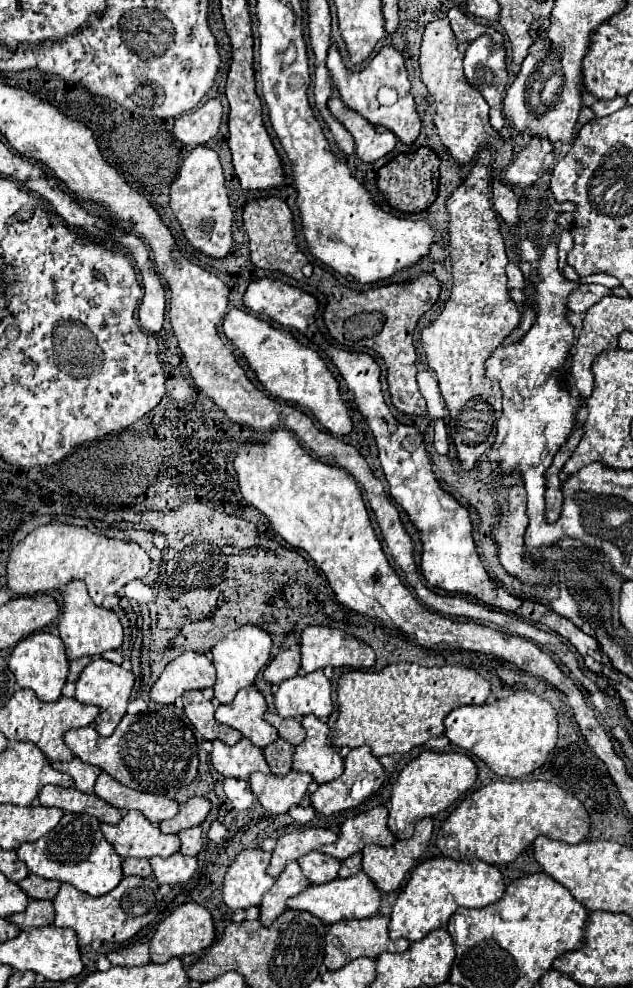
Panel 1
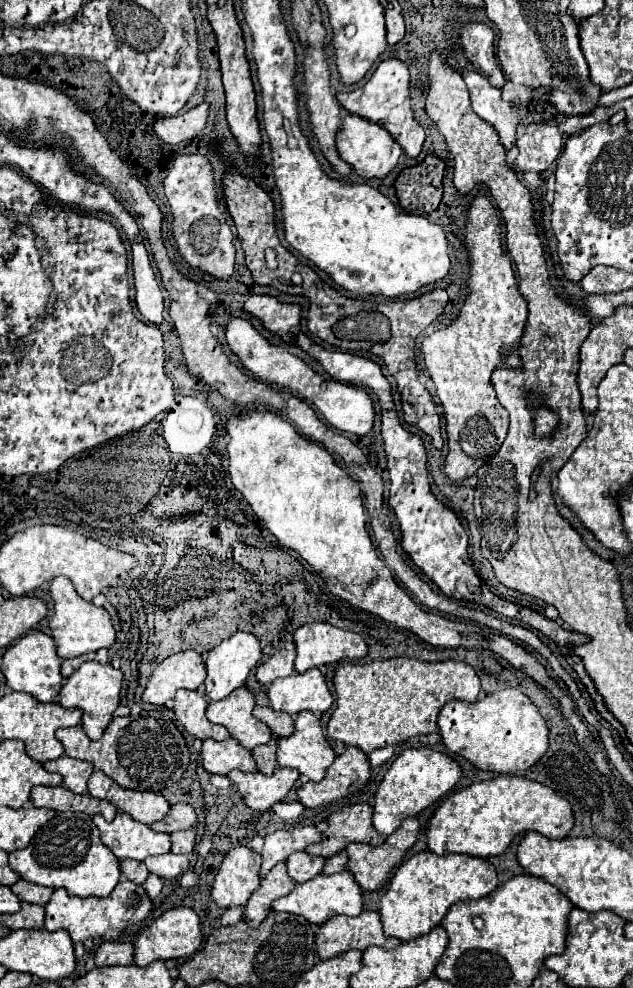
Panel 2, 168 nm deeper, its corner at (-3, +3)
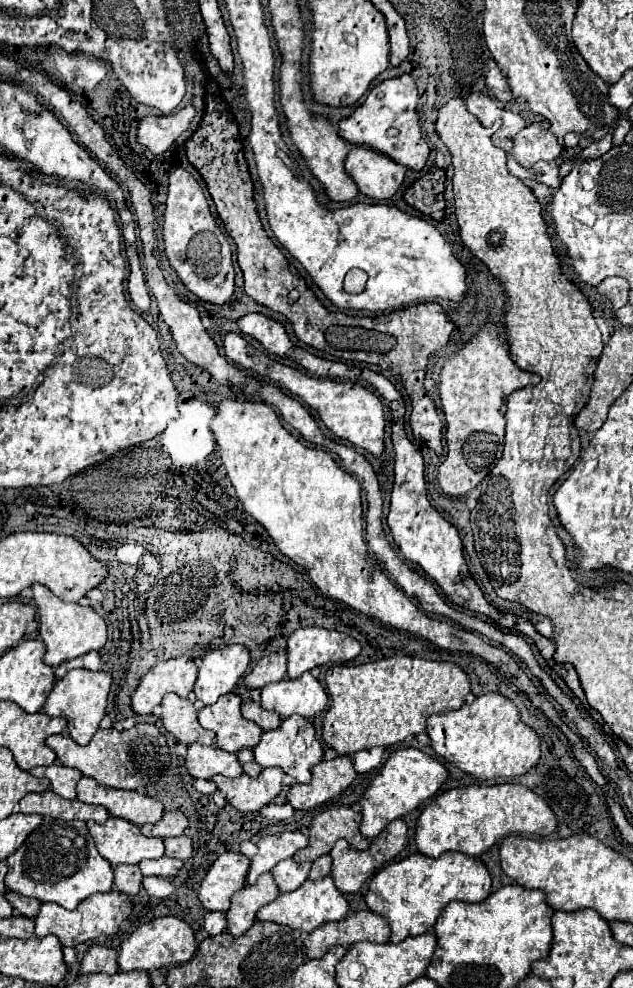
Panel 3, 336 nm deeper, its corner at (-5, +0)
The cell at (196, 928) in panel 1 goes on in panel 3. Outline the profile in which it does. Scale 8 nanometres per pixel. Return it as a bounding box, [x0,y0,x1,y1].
[118,917,196,971]

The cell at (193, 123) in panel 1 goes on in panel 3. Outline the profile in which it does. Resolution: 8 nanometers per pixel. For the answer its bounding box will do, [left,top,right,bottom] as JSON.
[138,105,194,153]

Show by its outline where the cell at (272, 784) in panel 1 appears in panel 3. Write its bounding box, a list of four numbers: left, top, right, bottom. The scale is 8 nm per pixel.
[214,767,286,811]

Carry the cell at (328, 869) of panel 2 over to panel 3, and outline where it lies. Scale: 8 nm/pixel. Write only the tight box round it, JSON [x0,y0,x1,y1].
[308,855,332,879]

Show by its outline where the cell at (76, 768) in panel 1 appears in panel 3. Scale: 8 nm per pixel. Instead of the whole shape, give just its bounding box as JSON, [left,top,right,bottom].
[30,763,82,799]

